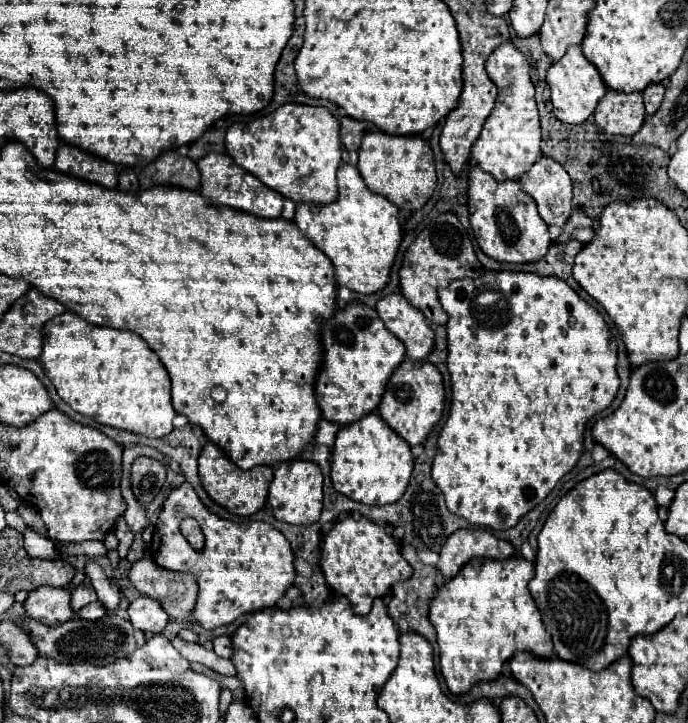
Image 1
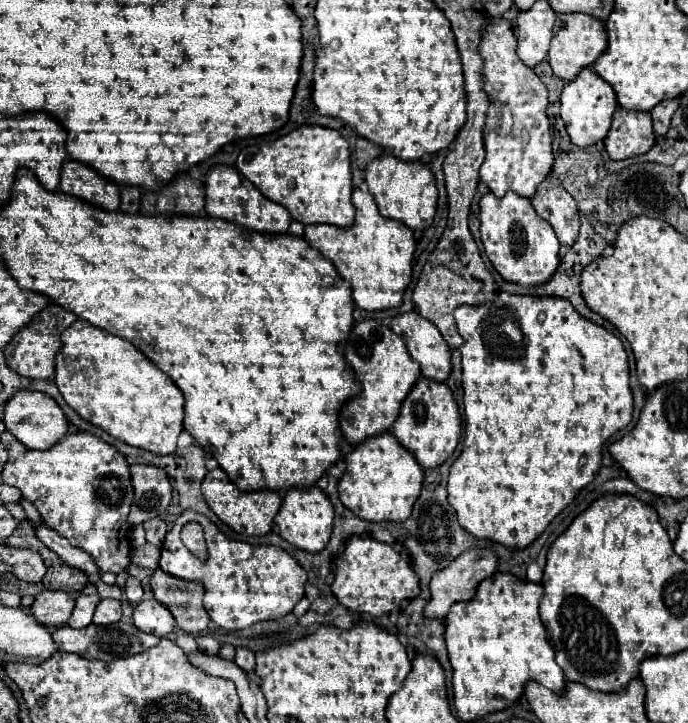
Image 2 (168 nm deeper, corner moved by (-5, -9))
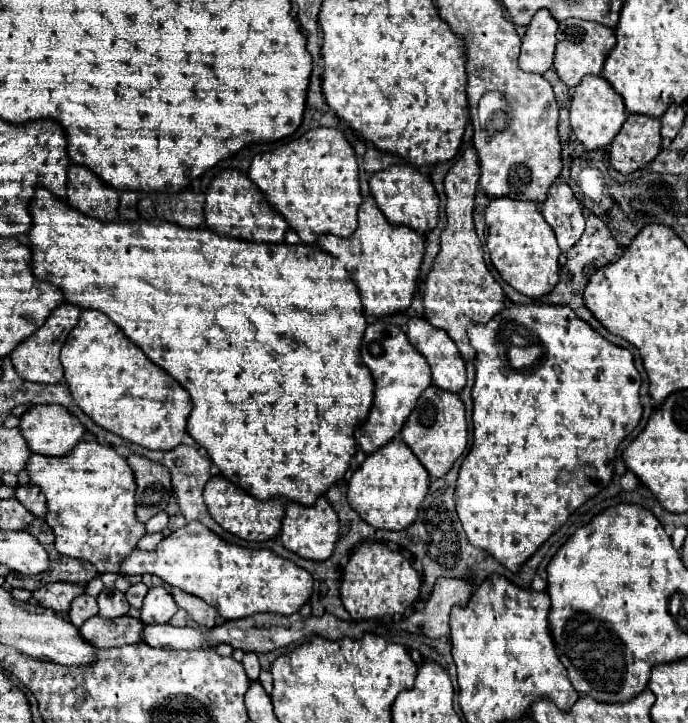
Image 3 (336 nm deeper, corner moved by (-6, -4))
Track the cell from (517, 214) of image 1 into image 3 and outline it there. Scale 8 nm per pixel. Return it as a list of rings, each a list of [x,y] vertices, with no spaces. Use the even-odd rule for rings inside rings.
[[[491,199],[485,209],[485,241],[491,255],[493,267],[499,271],[501,279],[509,283],[515,291],[539,299],[553,291],[559,281],[559,255],[561,249],[553,237],[553,229],[545,225],[537,203],[517,201],[517,199]]]

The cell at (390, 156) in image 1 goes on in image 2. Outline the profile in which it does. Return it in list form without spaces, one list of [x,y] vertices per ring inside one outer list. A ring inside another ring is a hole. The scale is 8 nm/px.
[[[382,154],[366,166],[366,184],[382,216],[398,220],[412,230],[424,230],[432,224],[434,212],[436,212],[438,190],[436,190],[436,178],[428,164],[420,160],[408,162],[408,160],[394,158],[392,154]]]

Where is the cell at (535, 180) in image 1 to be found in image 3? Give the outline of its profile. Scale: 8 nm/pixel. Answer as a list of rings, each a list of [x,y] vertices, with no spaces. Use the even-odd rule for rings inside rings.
[[[557,181],[549,189],[547,199],[541,203],[541,213],[545,221],[553,227],[561,251],[573,247],[583,235],[585,229],[583,209],[567,183]]]

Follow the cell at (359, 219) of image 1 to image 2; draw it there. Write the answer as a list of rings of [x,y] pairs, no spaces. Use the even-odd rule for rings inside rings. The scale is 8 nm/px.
[[[354,190],[352,204],[356,208],[354,224],[348,228],[338,226],[306,226],[304,238],[316,250],[320,250],[338,270],[338,274],[350,282],[354,304],[362,310],[388,310],[402,304],[402,294],[410,284],[414,236],[412,230],[396,220],[388,220],[378,212],[378,206],[370,192]]]

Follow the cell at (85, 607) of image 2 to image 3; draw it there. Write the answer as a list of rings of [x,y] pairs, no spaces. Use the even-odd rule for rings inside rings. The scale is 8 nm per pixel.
[[[79,595],[73,599],[73,605],[69,609],[69,619],[75,627],[81,627],[89,617],[97,615],[97,601],[91,595]]]

